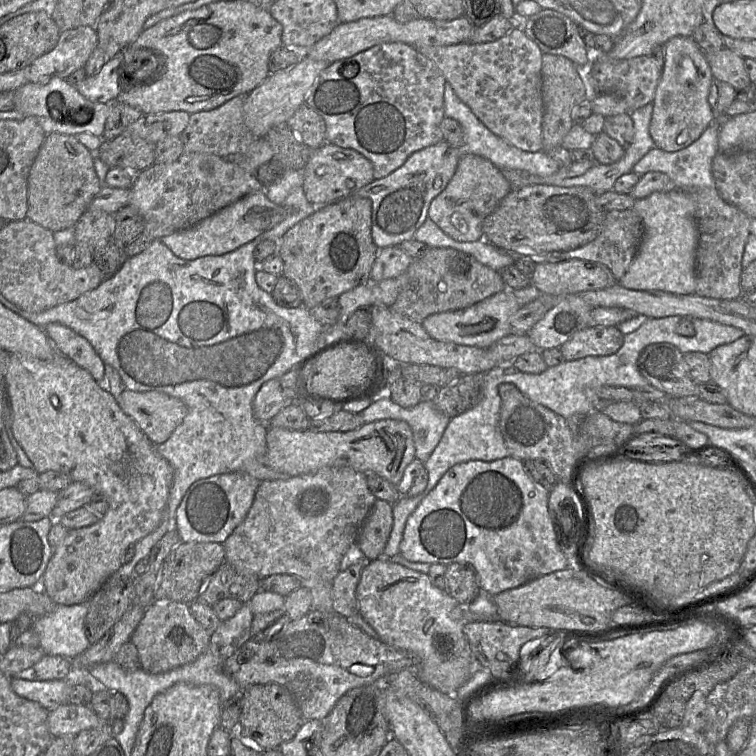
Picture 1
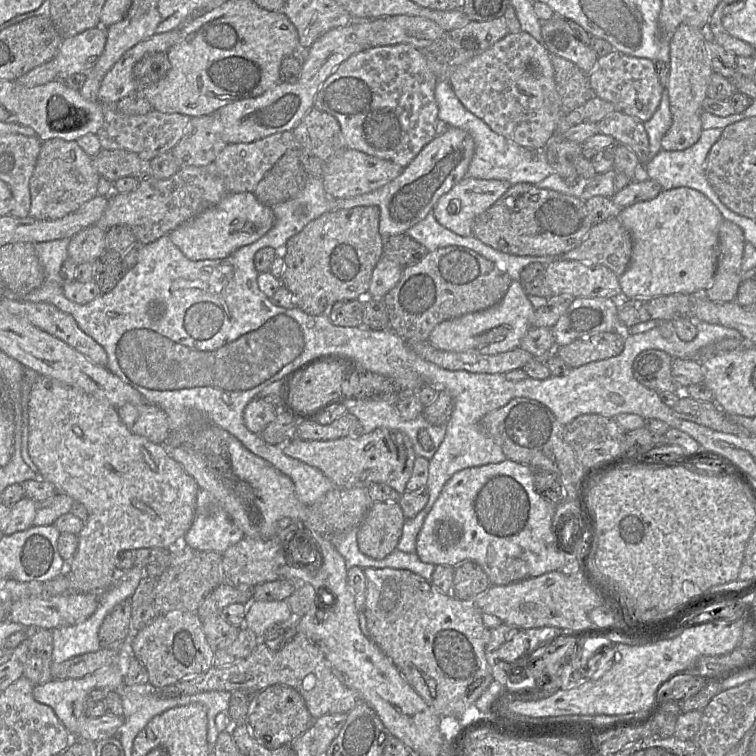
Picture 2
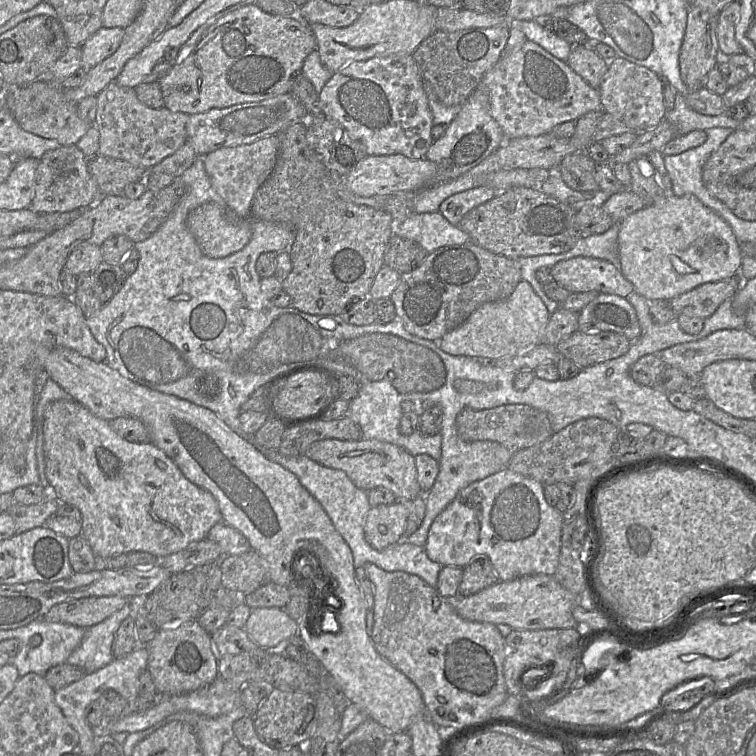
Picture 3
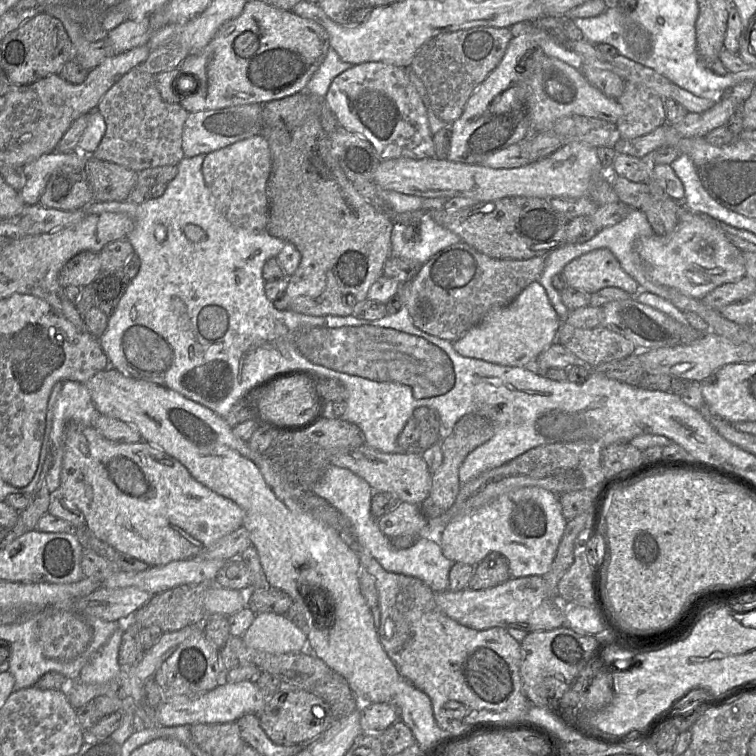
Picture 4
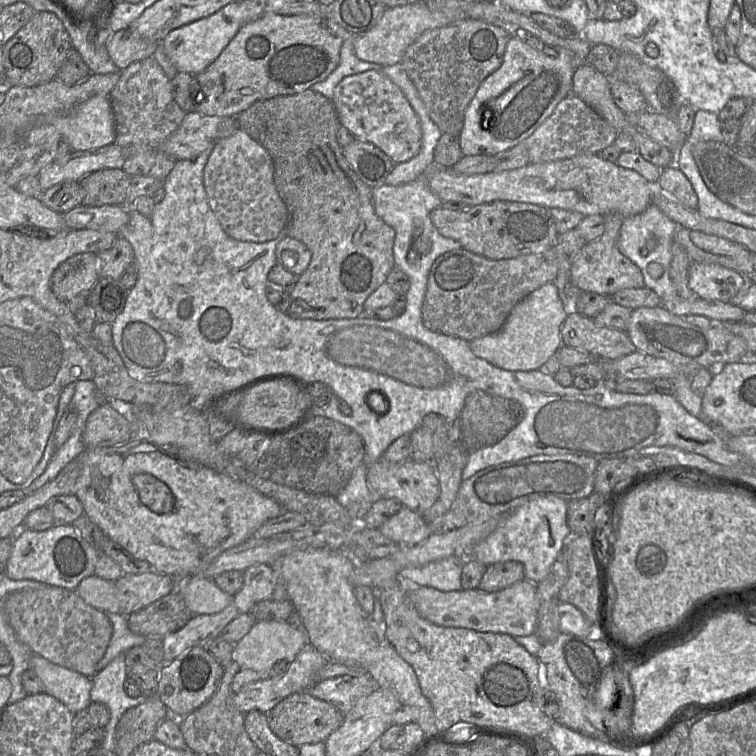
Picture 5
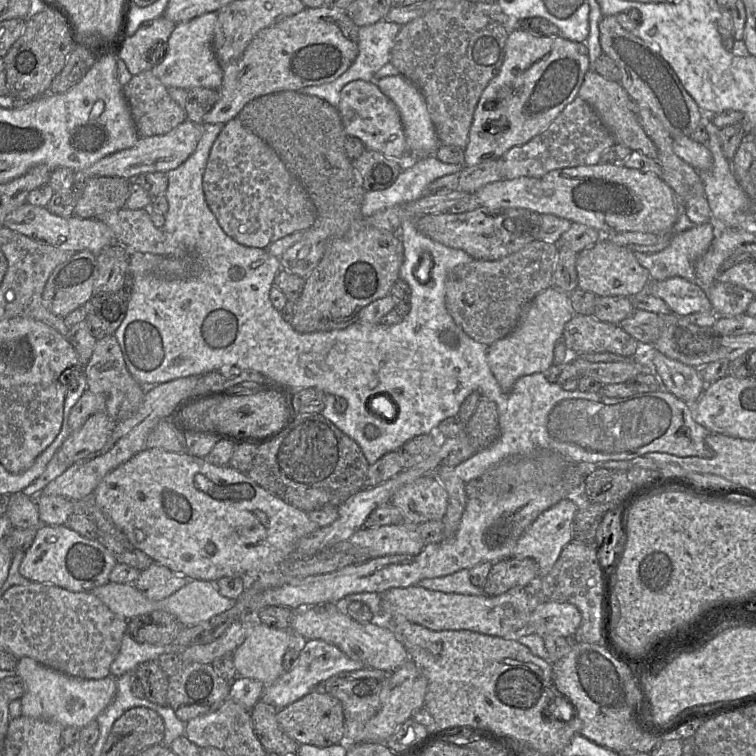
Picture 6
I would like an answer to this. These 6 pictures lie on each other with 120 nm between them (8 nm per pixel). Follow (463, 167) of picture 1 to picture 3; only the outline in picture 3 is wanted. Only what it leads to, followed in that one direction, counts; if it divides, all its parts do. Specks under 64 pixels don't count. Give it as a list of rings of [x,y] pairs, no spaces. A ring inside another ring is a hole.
[[[485,186],[473,187],[446,198],[439,206],[440,212],[450,224],[458,226],[462,218],[474,207],[481,205],[498,192]]]

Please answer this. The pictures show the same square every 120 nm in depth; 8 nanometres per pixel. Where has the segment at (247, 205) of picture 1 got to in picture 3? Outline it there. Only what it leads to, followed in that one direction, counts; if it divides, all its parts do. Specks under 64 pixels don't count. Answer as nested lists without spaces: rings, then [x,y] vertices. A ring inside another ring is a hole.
[[[204,203],[187,216],[187,227],[202,253],[224,258],[244,248],[251,239],[250,218],[242,218],[228,207]]]

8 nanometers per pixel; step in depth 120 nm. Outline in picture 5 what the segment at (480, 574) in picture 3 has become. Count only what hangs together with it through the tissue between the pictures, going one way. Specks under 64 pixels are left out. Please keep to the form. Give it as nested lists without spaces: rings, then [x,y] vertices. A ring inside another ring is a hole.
[[[515,561],[498,562],[486,567],[478,590],[497,592],[524,580],[523,565]]]

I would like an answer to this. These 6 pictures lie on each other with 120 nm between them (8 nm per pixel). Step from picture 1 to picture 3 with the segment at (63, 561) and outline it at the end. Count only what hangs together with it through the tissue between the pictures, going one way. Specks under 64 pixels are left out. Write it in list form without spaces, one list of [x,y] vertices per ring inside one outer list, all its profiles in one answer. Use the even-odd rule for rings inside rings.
[[[74,399],[56,400],[45,411],[43,423],[45,474],[50,484],[50,494],[59,502],[68,503],[79,509],[81,513],[81,534],[91,547],[98,560],[107,559],[120,554],[132,552],[148,552],[159,560],[185,549],[194,542],[206,539],[209,530],[222,521],[218,503],[211,493],[188,480],[178,466],[151,441],[133,443],[119,436],[107,420],[92,414],[87,408]]]

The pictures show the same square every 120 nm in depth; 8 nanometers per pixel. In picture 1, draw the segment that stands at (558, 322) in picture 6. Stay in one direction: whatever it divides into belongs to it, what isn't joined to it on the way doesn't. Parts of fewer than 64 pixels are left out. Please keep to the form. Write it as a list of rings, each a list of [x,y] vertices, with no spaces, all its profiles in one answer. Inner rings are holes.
[[[512,289],[503,291],[465,309],[429,315],[422,322],[425,331],[441,342],[488,348],[511,334],[510,318],[521,308]]]

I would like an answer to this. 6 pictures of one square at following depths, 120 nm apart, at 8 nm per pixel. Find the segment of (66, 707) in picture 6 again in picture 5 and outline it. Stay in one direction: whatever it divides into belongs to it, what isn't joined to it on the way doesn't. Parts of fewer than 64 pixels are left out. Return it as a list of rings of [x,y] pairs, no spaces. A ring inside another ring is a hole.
[[[32,654],[29,669],[43,682],[44,693],[56,698],[74,714],[86,710],[91,703],[91,677],[53,664],[37,654]]]

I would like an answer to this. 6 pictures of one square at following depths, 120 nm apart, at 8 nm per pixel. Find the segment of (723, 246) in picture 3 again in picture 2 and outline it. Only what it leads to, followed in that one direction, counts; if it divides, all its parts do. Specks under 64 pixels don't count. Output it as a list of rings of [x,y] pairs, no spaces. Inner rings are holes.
[[[687,187],[673,188],[670,190],[663,189],[658,196],[651,200],[635,203],[631,206],[623,208],[617,218],[629,231],[633,240],[633,249],[630,263],[624,273],[619,277],[622,298],[633,299],[637,297],[660,297],[675,293],[702,294],[709,287],[716,272],[719,245],[719,226],[724,218],[719,209],[704,194]]]

